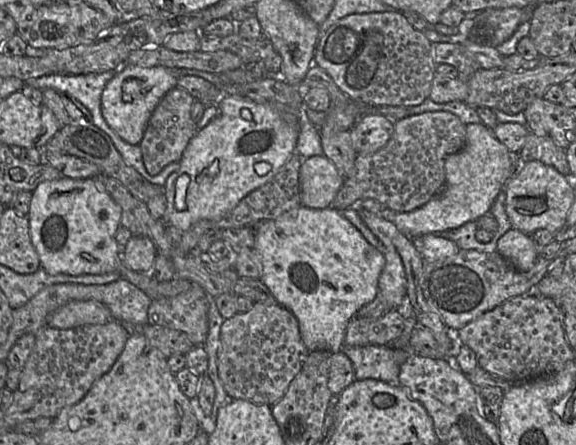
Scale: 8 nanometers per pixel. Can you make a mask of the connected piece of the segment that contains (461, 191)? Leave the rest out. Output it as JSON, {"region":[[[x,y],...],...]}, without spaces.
{"region":[[[481,124],[466,125],[464,147],[445,159],[445,185],[440,194],[423,206],[409,212],[384,208],[381,216],[391,222],[407,237],[414,239],[433,232],[442,232],[489,213],[498,194],[517,173],[521,162],[518,153],[510,152],[494,135],[493,129]]]}

